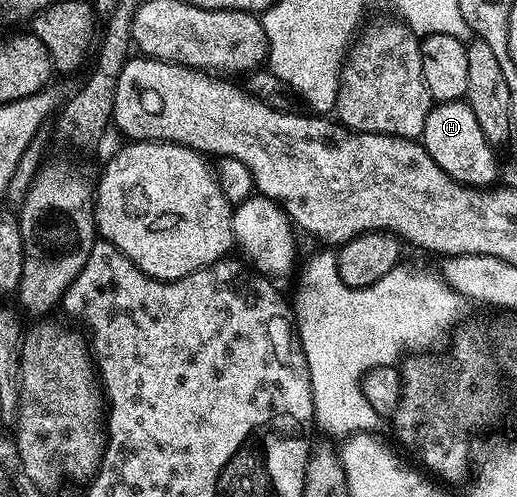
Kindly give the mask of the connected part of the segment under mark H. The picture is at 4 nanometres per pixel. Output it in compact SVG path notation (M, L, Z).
M465 101L435 102L428 113L428 121L424 121L420 142L428 157L432 157L432 161L436 161L436 165L440 165L440 169L444 169L444 173L458 183L489 188L497 180L494 179L498 175L495 148L484 137L484 129L480 129L476 113L472 113L469 103Z

